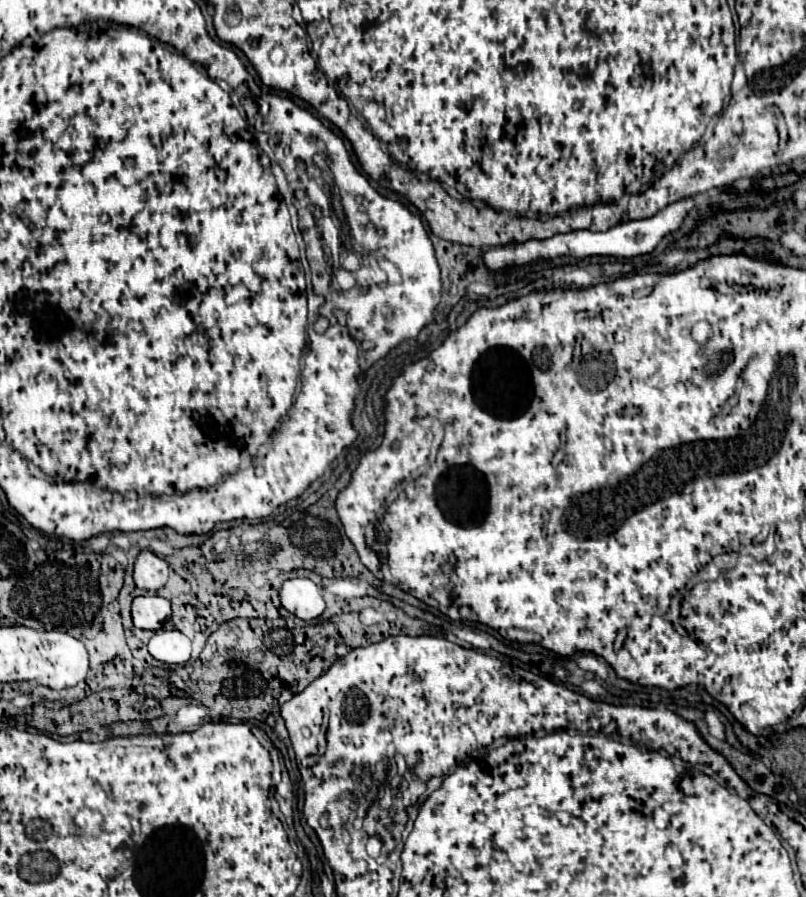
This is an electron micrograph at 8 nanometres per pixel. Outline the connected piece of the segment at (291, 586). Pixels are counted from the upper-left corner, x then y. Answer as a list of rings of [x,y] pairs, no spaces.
[[[292,578],[282,584],[282,606],[300,620],[314,620],[324,612],[322,590],[310,578]]]

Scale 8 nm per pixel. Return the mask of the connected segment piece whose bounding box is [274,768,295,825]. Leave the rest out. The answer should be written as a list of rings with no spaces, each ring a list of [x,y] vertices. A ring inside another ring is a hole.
[[[285,768],[282,771],[282,779],[280,783],[275,787],[274,797],[278,801],[280,810],[286,818],[286,823],[292,825],[295,798],[292,790],[292,782]]]

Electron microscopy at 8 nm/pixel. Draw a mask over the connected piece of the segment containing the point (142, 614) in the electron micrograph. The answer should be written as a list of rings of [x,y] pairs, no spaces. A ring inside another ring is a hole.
[[[140,596],[132,600],[132,620],[136,628],[160,630],[172,616],[170,602],[160,596]]]

